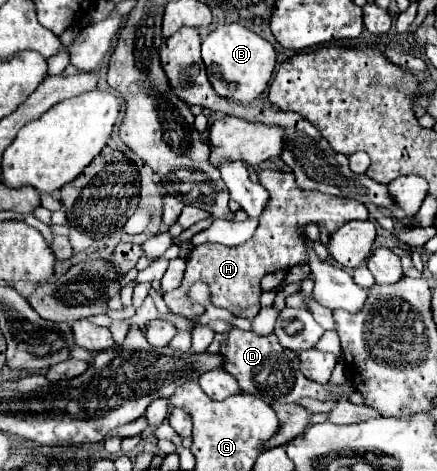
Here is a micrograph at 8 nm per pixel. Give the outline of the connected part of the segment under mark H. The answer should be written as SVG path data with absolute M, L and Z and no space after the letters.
M258 172L260 184L270 192L270 202L260 214L260 224L254 236L234 248L218 243L206 242L196 246L186 260L184 280L178 288L164 294L164 302L170 312L192 318L196 316L196 304L188 298L188 290L194 282L204 282L210 288L210 302L218 308L232 312L234 316L242 316L252 320L260 310L260 280L264 274L278 272L284 266L294 266L298 262L306 262L306 246L300 240L296 228L304 228L308 222L318 224L318 228L328 228L330 234L336 232L342 224L350 220L366 220L370 218L364 204L340 196L330 196L322 192L306 192L296 186L292 172Z

